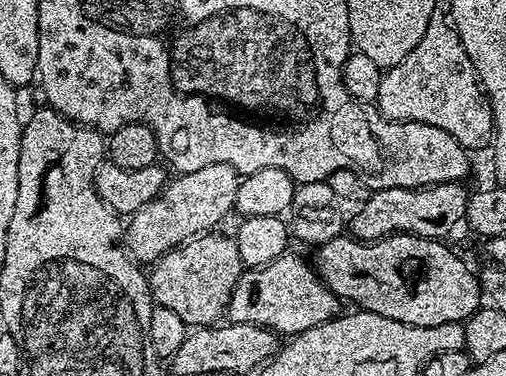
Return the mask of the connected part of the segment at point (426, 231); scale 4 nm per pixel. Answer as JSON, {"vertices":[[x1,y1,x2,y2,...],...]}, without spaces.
{"vertices":[[438,183,432,187,394,187,372,191,366,201,358,204,355,216,349,219,349,235,365,243,374,243,377,239,384,239,387,235,416,235,426,239,446,240,447,234,458,223,462,224,467,218,468,188,463,183]]}

